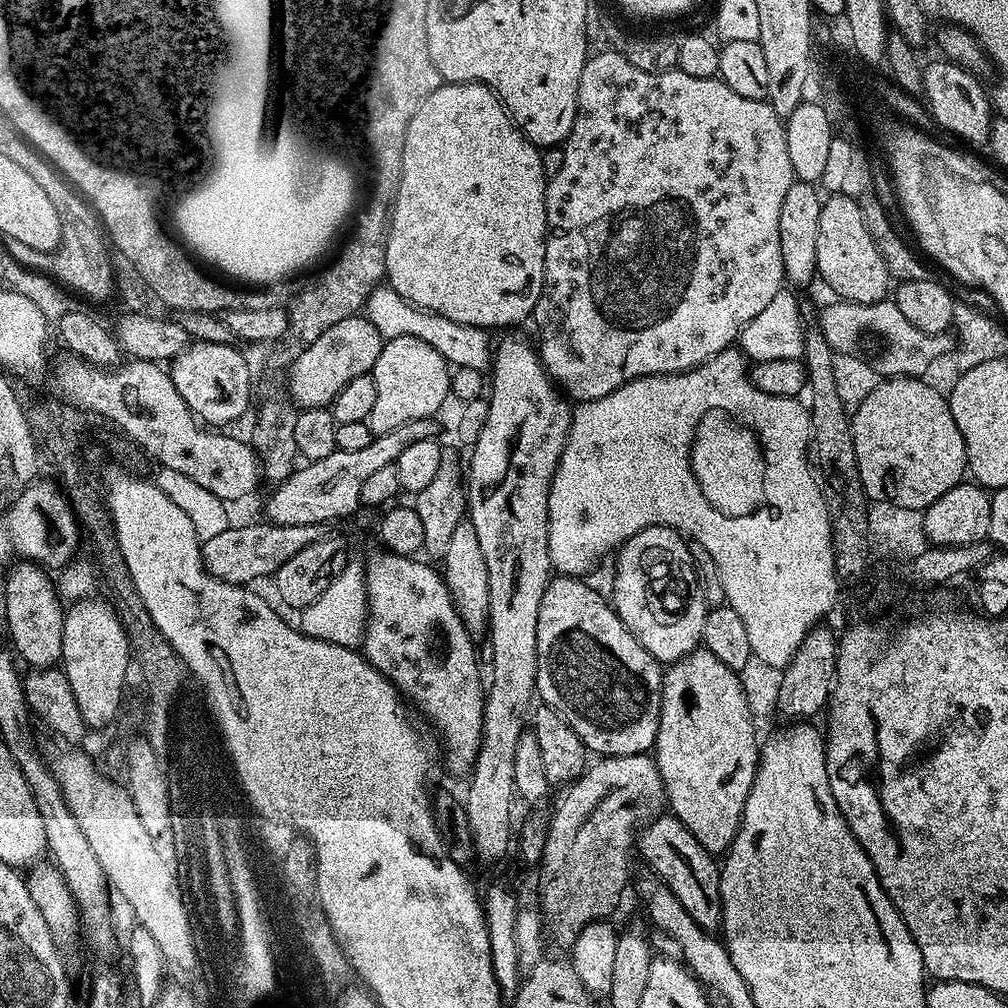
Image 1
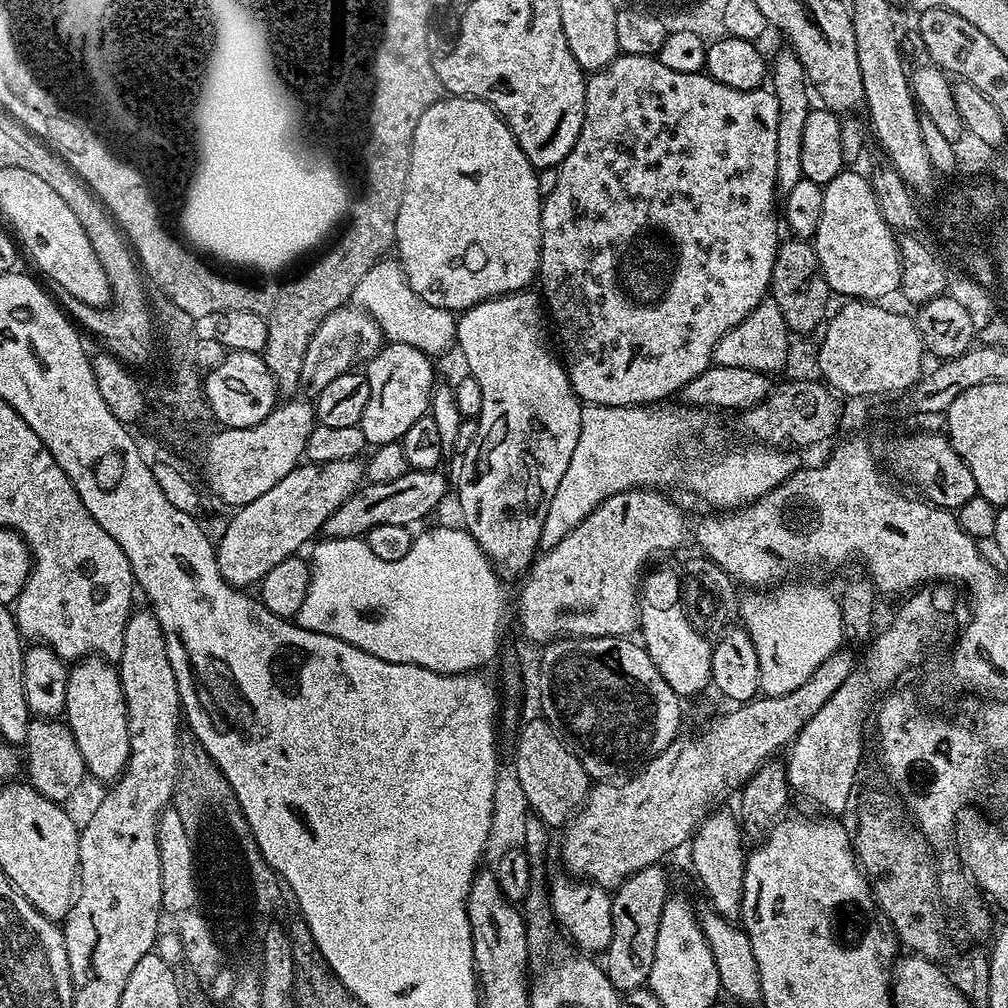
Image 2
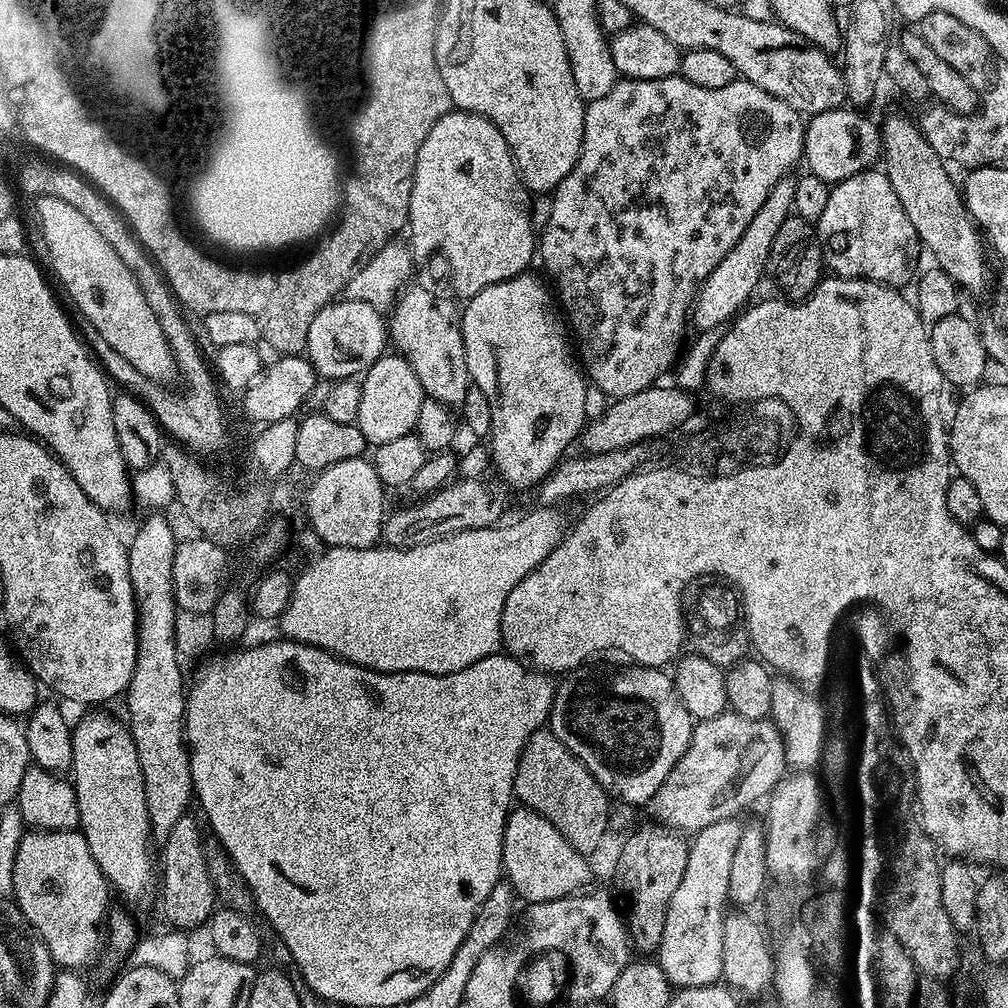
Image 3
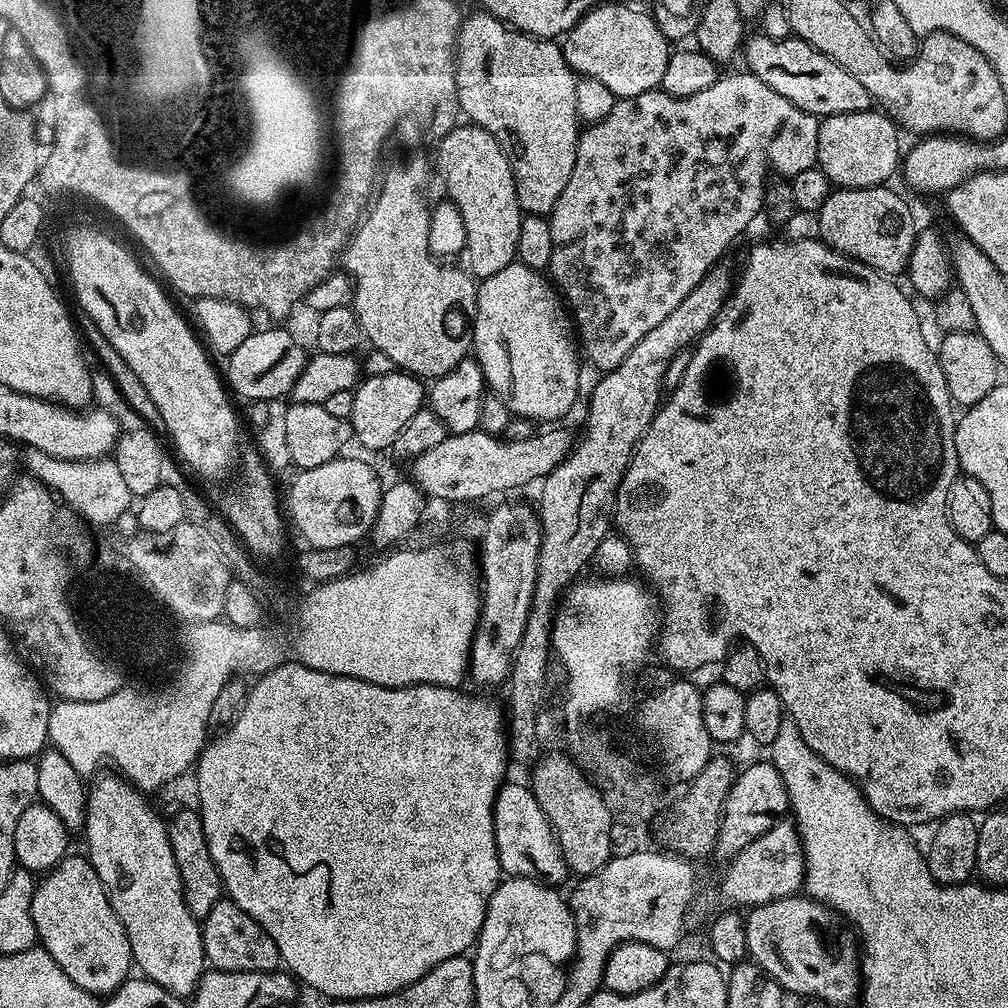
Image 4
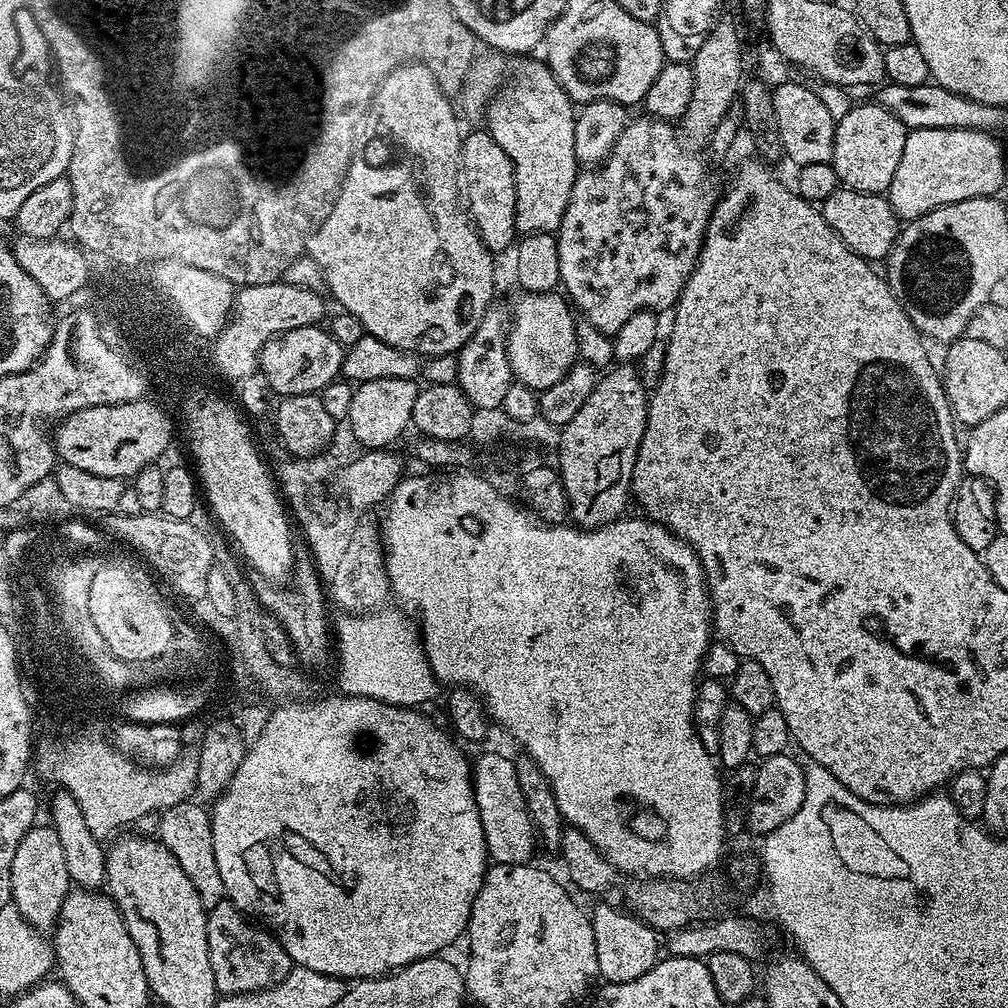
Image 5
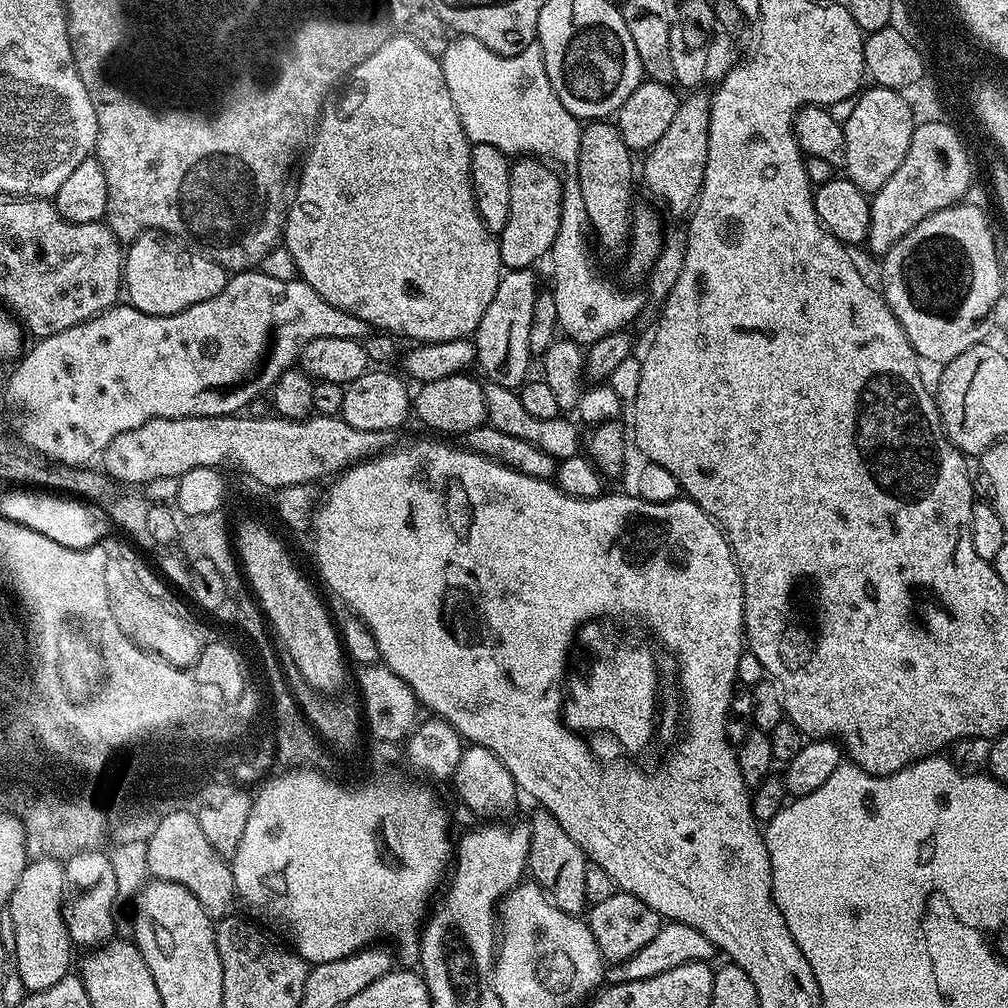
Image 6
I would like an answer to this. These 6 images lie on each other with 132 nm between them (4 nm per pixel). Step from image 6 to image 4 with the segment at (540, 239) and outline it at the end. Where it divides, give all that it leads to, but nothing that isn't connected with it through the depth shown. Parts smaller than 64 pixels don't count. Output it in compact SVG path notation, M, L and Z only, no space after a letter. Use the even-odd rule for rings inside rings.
M472 10L472 13L463 17L460 31L456 34L456 85L458 86L458 102L461 113L477 128L484 128L502 146L506 158L512 167L512 173L516 179L516 193L520 203L521 213L530 216L547 217L554 210L562 190L566 190L566 182L570 182L570 174L574 170L574 158L576 157L576 144L580 140L582 125L576 107L574 106L574 86L578 79L577 73L566 62L564 49L555 39L530 36L526 32L519 32L517 28L504 23L503 20L492 16L483 10Z

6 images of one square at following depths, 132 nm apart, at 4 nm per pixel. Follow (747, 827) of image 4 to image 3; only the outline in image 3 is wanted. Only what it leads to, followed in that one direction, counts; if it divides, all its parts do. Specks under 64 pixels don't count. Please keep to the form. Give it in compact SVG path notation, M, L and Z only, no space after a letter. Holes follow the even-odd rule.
M731 818L713 822L691 837L686 870L682 874L682 882L678 882L674 895L670 897L670 906L666 906L665 926L658 947L659 966L666 974L668 983L677 989L714 984L722 977L722 926L726 915L724 904L729 903L730 862L734 859L741 827L739 819Z

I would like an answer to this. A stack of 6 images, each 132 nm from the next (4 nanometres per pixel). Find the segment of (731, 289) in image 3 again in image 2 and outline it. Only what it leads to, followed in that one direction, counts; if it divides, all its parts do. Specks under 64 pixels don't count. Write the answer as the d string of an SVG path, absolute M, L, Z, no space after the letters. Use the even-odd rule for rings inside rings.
M783 50L770 60L770 91L778 98L778 166L776 167L776 194L783 198L804 179L802 174L802 129L810 111L810 85L802 62L791 50Z

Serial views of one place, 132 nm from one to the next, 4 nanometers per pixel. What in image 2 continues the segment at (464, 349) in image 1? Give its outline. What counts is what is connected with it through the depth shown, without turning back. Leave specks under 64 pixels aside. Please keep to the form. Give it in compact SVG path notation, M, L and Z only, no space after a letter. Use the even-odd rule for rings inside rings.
M381 258L377 264L366 270L362 282L352 295L355 307L370 316L381 328L383 339L389 344L405 344L414 346L414 350L422 350L429 358L437 358L443 352L453 351L456 344L457 313L448 312L445 308L430 306L408 285L404 267L399 259Z

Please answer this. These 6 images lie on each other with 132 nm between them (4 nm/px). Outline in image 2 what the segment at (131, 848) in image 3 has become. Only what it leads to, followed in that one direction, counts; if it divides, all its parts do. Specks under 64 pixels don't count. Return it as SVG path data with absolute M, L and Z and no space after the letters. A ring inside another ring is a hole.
M86 656L75 661L68 670L66 686L66 706L64 716L68 729L74 734L74 742L78 742L78 750L82 750L84 766L89 777L96 777L103 782L115 782L120 779L124 767L128 765L130 754L130 730L128 729L128 703L122 690L120 673L109 661L100 656Z

